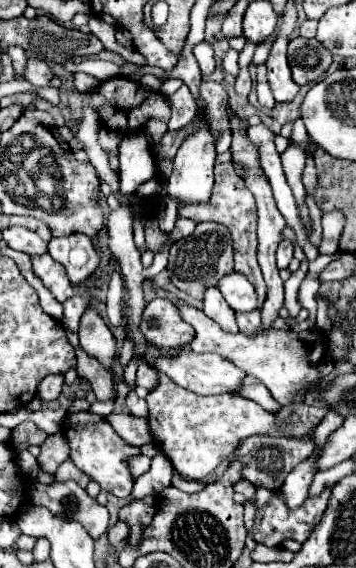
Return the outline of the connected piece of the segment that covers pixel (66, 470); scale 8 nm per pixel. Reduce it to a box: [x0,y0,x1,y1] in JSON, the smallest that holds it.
[55,461,89,487]

